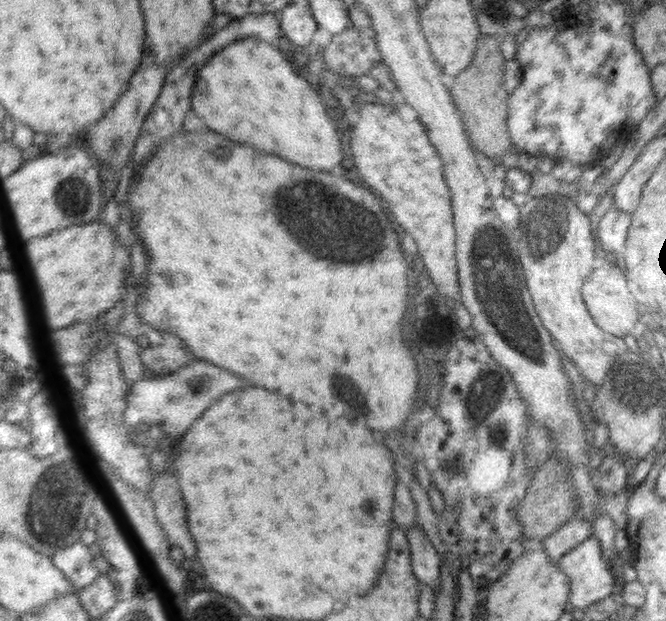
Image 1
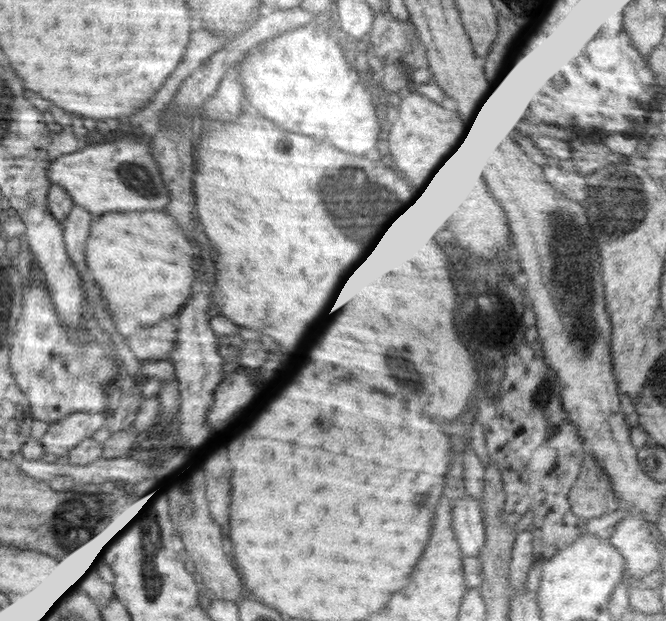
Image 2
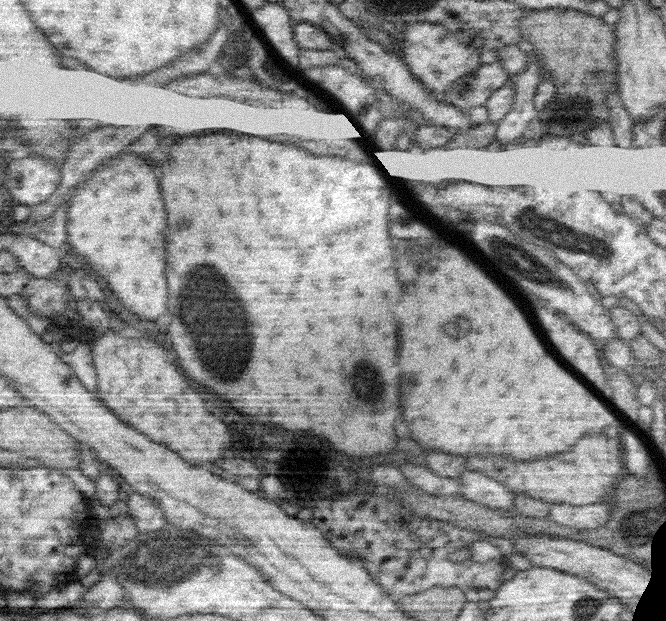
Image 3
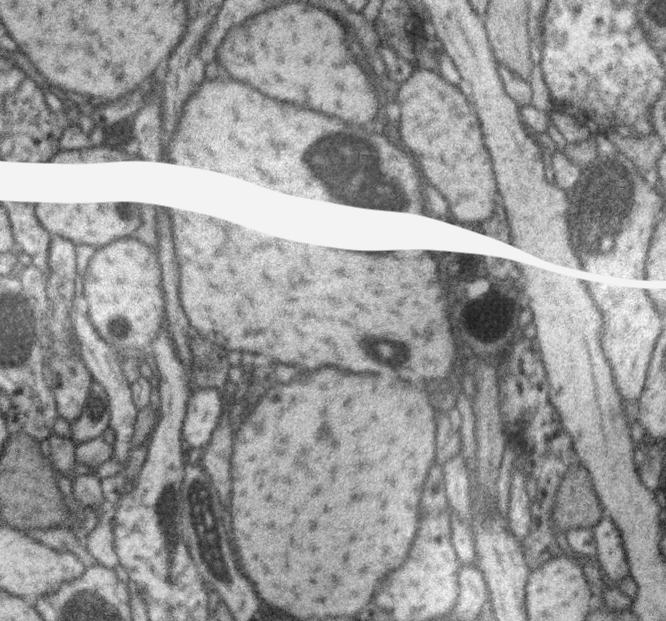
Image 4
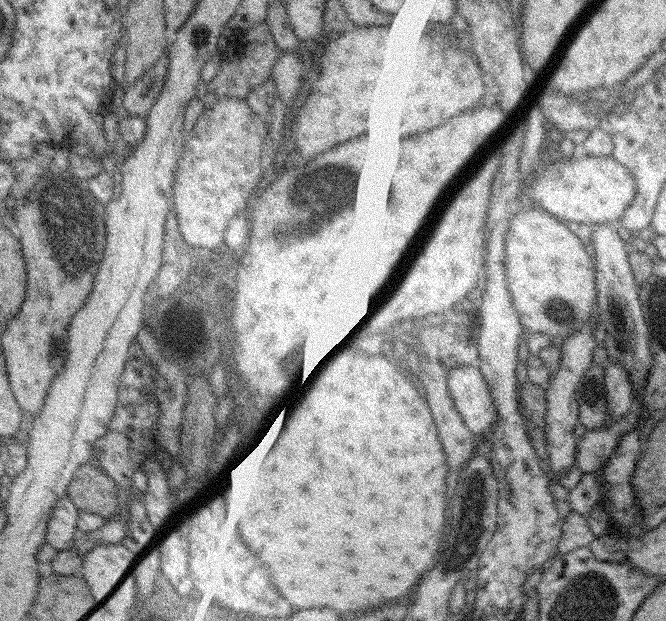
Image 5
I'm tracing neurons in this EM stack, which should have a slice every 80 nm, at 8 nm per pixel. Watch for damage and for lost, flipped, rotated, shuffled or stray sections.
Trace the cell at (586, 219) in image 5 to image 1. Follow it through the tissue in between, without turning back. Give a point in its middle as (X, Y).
(54, 192)

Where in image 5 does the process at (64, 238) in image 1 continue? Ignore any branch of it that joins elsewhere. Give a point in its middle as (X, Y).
(550, 277)

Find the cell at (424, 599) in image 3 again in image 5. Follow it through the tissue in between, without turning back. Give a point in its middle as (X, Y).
(92, 494)

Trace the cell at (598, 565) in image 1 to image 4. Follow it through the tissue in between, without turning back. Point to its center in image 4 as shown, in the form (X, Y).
(610, 551)

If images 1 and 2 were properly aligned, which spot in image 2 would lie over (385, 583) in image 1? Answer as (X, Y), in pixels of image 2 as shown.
(435, 575)

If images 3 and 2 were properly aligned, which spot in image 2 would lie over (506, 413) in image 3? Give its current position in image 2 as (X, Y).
(376, 510)

